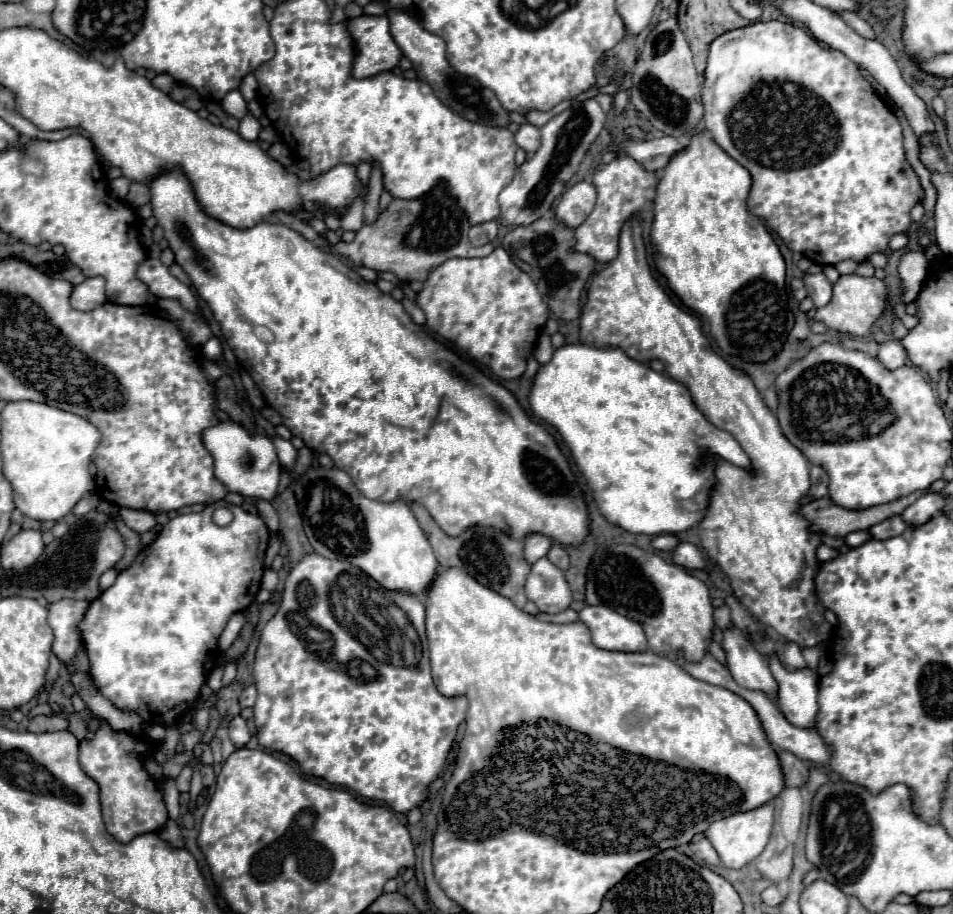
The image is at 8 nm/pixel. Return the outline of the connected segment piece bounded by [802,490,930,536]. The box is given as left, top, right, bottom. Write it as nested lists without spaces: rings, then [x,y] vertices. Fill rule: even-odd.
[[[916,490],[894,502],[872,506],[866,510],[846,510],[834,504],[830,498],[820,498],[810,504],[804,504],[802,514],[812,522],[812,530],[820,530],[830,536],[846,536],[856,530],[868,530],[874,524],[880,524],[890,516],[902,514],[906,506],[910,506],[912,502],[916,502],[920,496],[928,492],[930,490]]]

